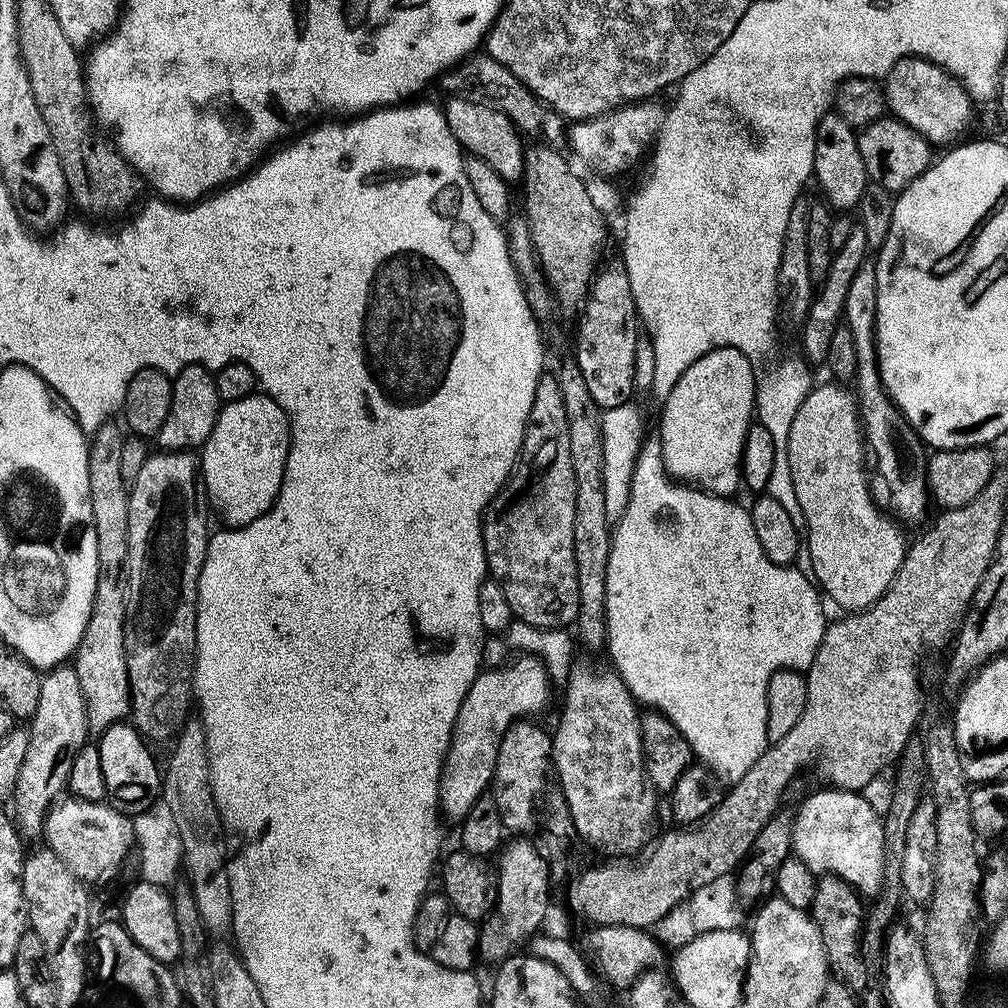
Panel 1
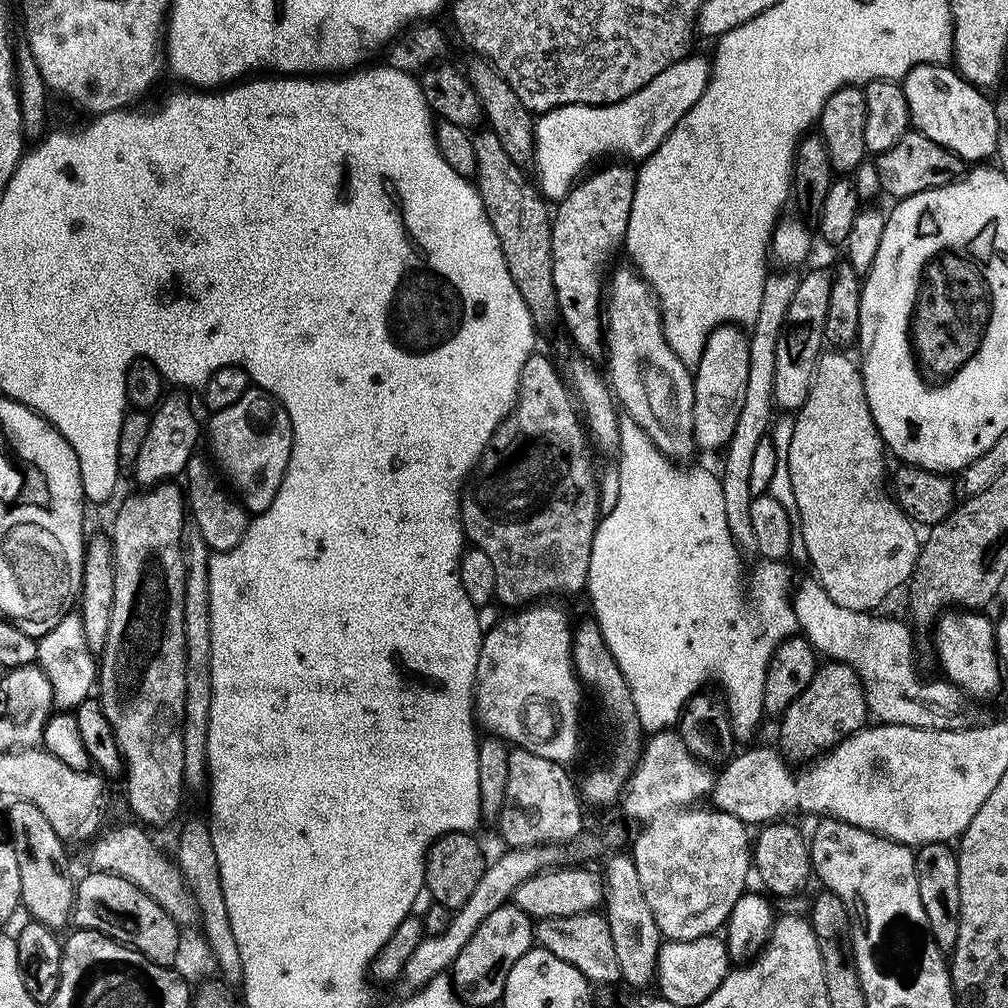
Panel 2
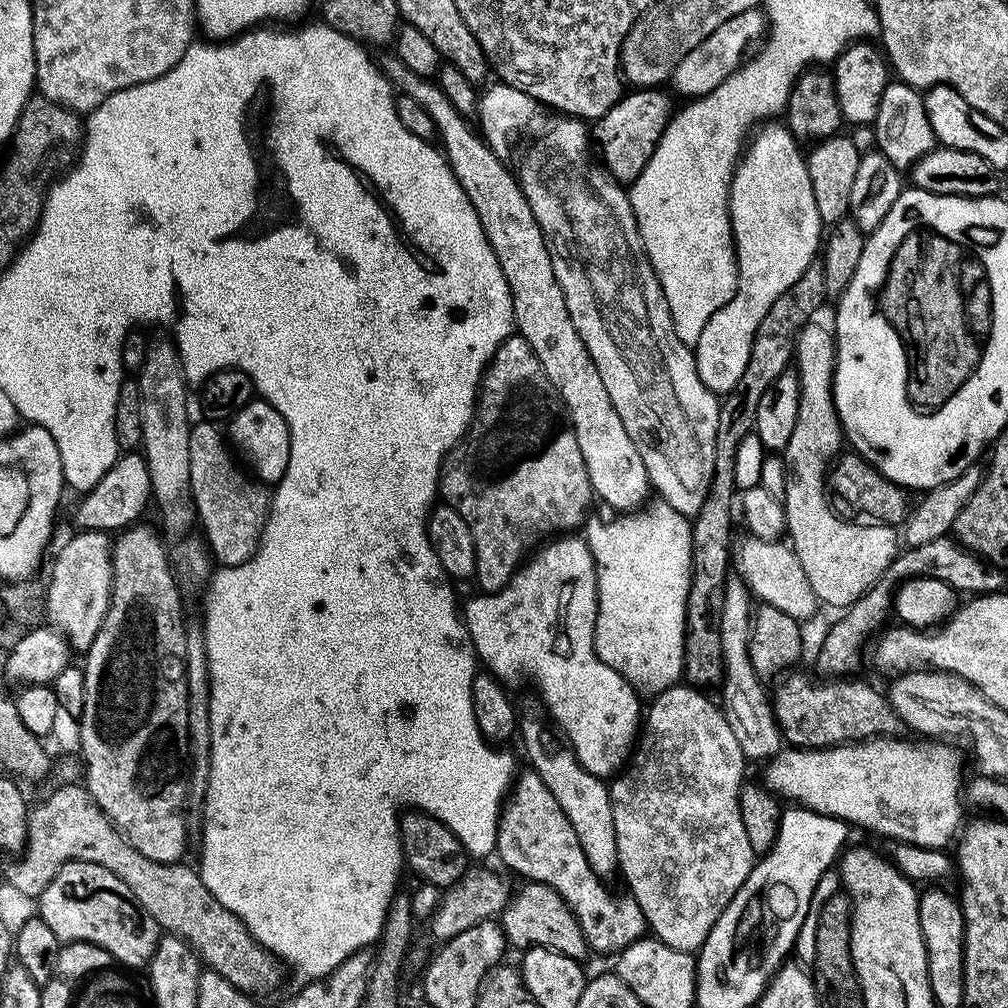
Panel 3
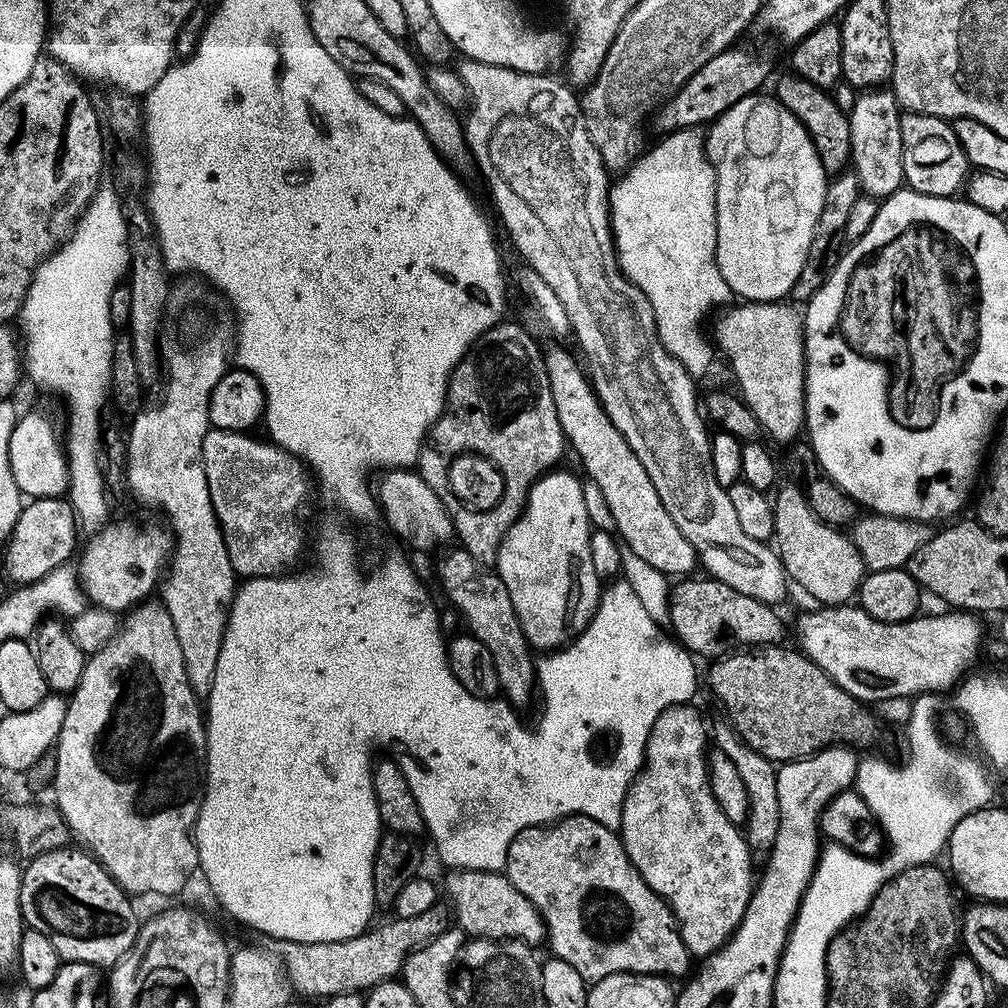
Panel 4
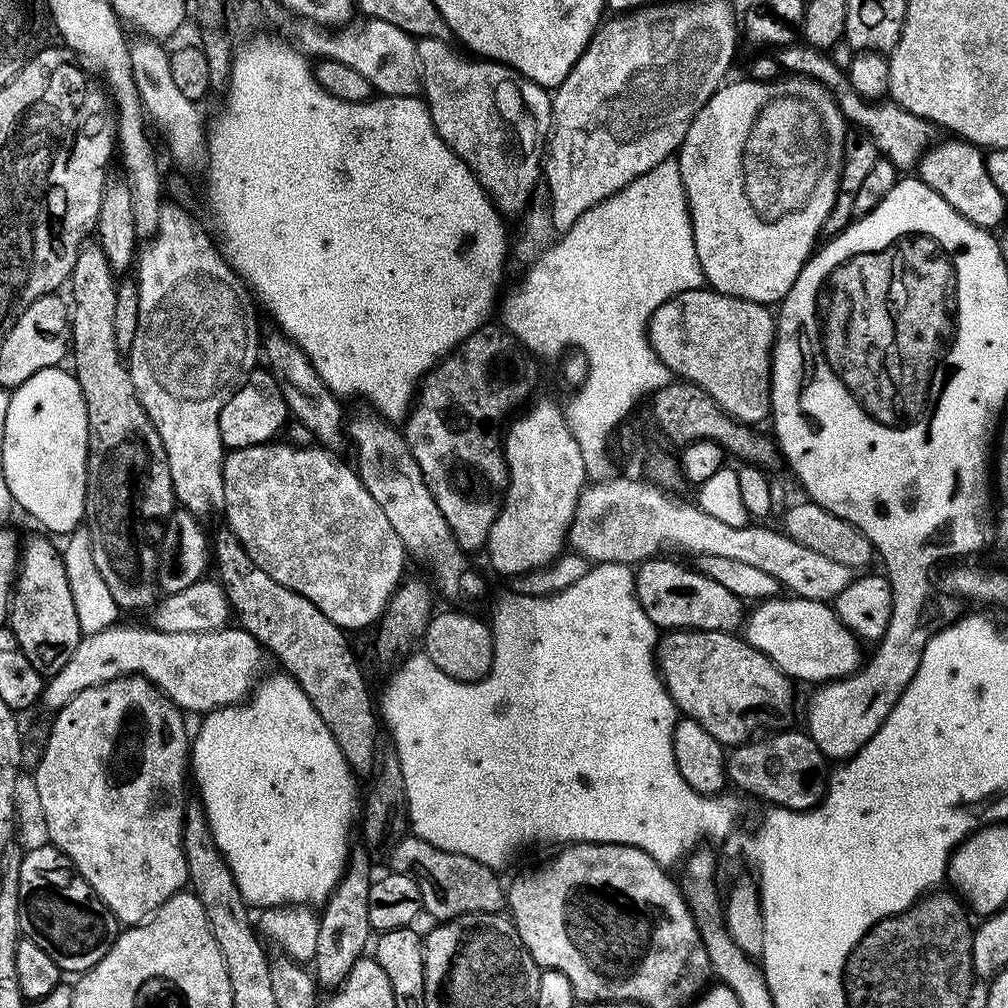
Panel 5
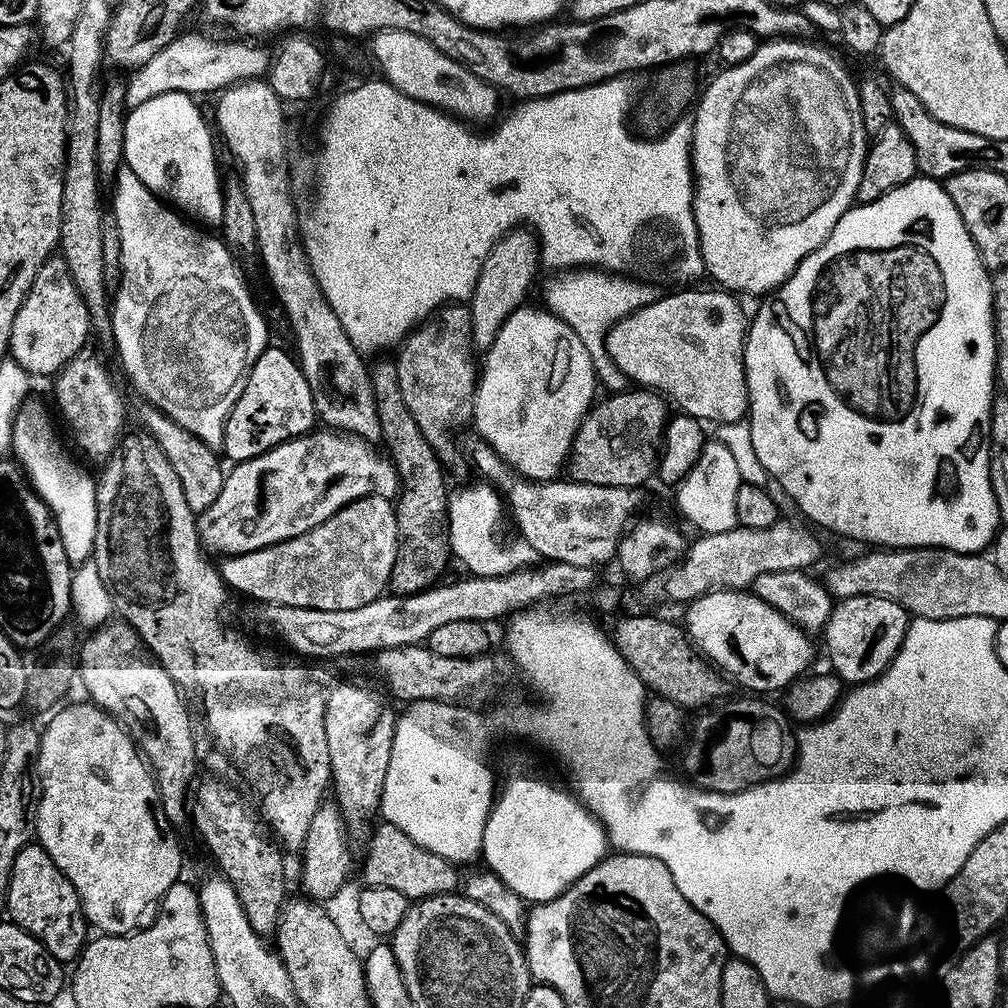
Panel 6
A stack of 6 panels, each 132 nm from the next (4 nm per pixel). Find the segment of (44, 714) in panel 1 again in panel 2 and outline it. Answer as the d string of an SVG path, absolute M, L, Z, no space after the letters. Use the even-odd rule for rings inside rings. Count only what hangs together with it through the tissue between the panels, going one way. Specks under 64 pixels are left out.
M79 615L64 616L54 630L39 637L36 654L38 666L43 669L46 678L50 678L52 703L57 709L75 710L93 695L98 684L98 660L86 642L86 630L82 630Z

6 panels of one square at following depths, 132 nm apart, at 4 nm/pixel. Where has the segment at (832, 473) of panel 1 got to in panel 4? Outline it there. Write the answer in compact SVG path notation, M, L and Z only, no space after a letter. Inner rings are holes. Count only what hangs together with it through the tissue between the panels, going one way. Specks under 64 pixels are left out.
M788 302L737 305L737 308L729 307L717 322L715 347L724 351L740 387L738 395L754 414L756 424L776 440L792 440L805 431L803 315L795 312ZM799 483L779 485L774 496L774 547L784 563L788 579L804 592L809 592L820 606L844 606L857 595L864 581L864 560L858 554L851 535L844 536L839 527L824 523L808 505L803 487Z

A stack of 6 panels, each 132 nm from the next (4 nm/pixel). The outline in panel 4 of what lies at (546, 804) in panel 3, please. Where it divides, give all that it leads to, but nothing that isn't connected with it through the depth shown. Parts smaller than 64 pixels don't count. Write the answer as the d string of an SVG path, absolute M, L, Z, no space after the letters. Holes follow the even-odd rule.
M565 816L539 828L522 830L510 842L503 875L539 910L544 919L547 947L552 947L551 955L570 962L585 982L595 982L619 972L665 978L689 975L690 953L682 942L680 925L671 906L650 890L642 874L638 874L628 860L619 835L602 822L585 816Z

